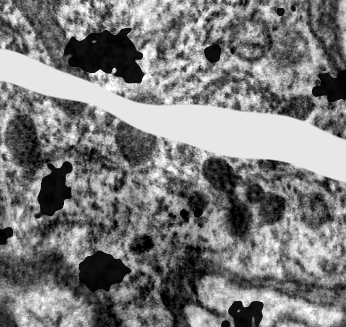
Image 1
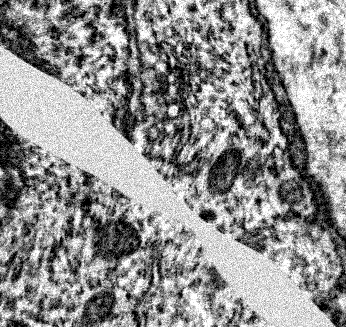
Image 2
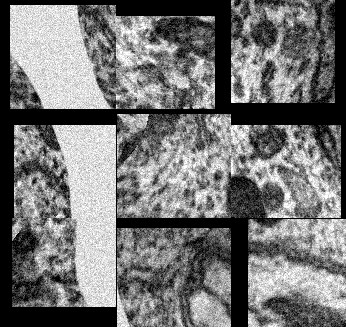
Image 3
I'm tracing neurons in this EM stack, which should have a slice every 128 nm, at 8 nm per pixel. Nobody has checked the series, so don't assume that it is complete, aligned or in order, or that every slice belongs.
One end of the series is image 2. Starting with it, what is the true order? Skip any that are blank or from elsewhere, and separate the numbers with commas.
2, 3, 1

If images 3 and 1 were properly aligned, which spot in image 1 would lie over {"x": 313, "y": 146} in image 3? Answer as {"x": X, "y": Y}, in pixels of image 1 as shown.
{"x": 331, "y": 118}

